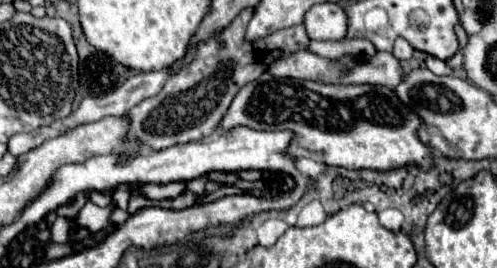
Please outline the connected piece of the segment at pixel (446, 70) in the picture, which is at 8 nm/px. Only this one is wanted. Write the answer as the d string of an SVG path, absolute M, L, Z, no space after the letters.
M428 55L425 62L427 68L438 76L446 76L452 74L452 69L447 65L445 61Z

